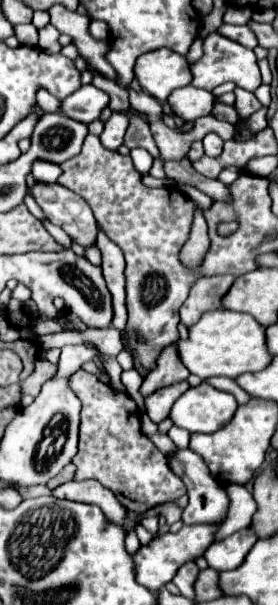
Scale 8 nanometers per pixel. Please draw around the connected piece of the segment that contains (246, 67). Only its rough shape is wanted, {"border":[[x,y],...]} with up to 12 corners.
{"border":[[218,32],[204,38],[192,86],[262,84],[254,52]]}

